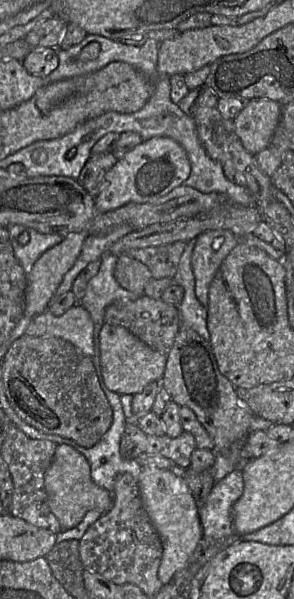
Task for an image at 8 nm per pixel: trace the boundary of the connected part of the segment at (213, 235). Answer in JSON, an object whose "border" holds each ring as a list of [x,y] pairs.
{"border":[[[208,230],[195,239],[191,265],[195,278],[195,293],[207,308],[209,286],[224,259],[238,244],[240,238],[230,230]]]}

